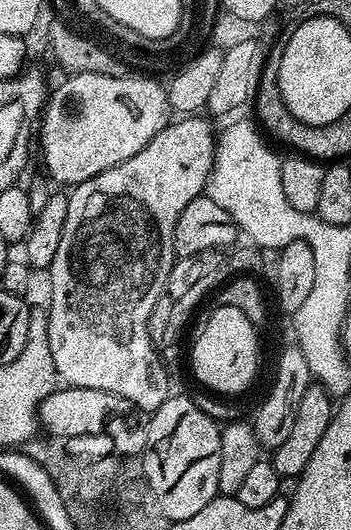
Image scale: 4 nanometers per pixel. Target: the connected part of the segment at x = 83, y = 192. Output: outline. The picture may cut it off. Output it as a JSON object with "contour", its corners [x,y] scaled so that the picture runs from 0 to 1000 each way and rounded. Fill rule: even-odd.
{"contour":[[[521,219],[513,230],[490,228],[390,294],[265,332],[254,340],[222,345],[214,360],[199,360],[191,383],[197,385],[197,408],[185,408],[185,430],[174,438],[174,460],[162,466],[162,483],[151,483],[151,498],[140,506],[145,517],[145,572],[131,572],[128,583],[140,604],[140,657],[151,662],[151,687],[171,715],[194,728],[219,732],[276,732],[288,740],[322,740],[356,755],[399,766],[413,777],[439,777],[459,770],[464,757],[481,747],[476,736],[476,698],[464,692],[467,677],[427,638],[427,592],[450,570],[473,530],[481,528],[487,502],[504,489],[499,475],[499,432],[516,400],[527,400],[527,385],[538,385],[553,374],[581,364],[590,336],[601,328],[601,311],[613,300],[615,247],[601,247],[601,238],[578,219]]]}

